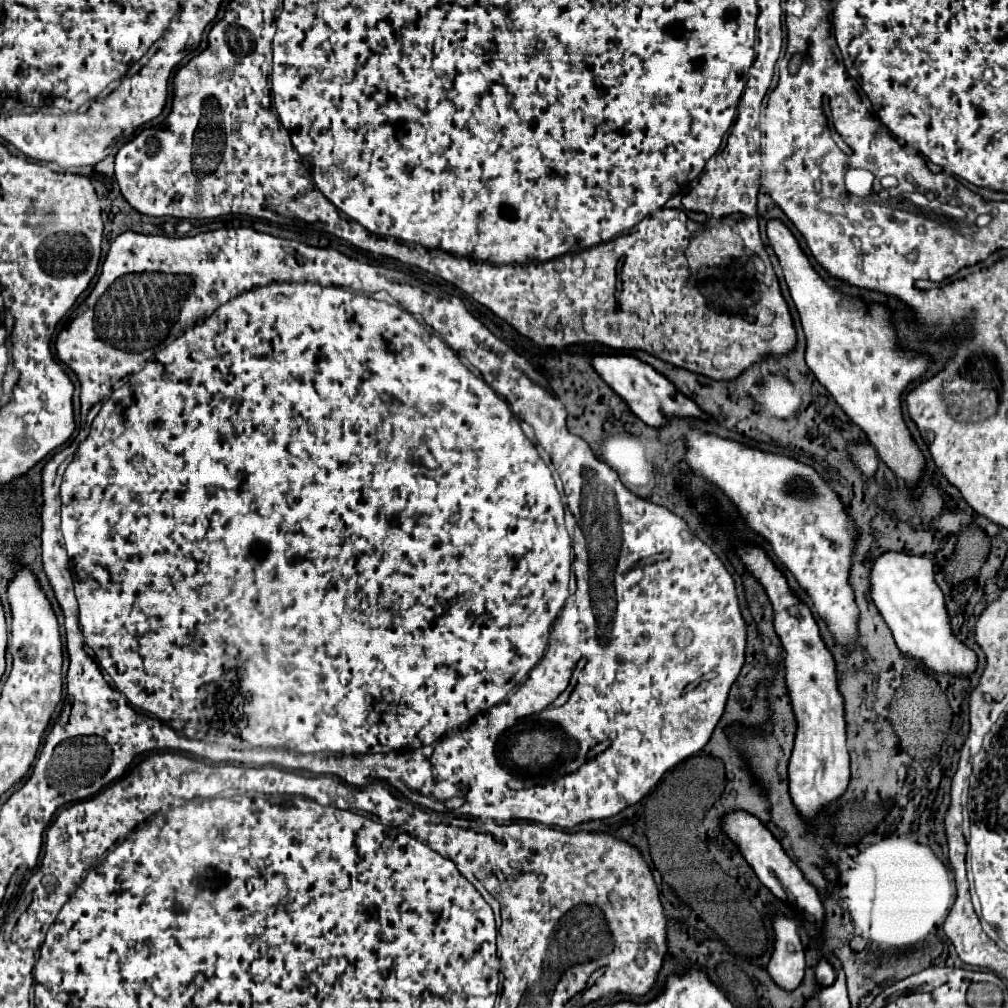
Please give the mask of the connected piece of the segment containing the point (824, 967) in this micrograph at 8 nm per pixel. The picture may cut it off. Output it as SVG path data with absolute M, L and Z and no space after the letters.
M821 957L817 967L815 967L815 977L817 977L817 985L819 987L829 987L835 983L837 971L833 969L833 965L827 961L827 957Z

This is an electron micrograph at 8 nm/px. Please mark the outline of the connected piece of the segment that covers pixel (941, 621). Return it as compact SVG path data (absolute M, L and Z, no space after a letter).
M887 551L879 555L873 565L871 565L871 599L889 625L897 647L903 651L903 655L913 657L917 663L925 665L927 669L933 669L937 673L951 673L951 675L969 675L977 667L977 655L959 643L951 631L949 625L949 615L945 609L945 599L935 583L935 573L933 573L933 563L927 557L915 557L907 553L897 553L897 551Z

